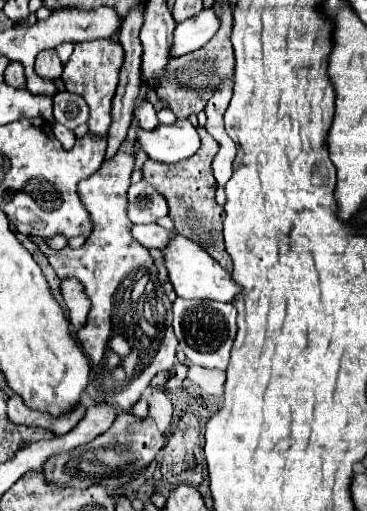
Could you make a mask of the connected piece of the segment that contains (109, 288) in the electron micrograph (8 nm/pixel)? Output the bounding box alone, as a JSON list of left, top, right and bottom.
[27,118,177,410]

